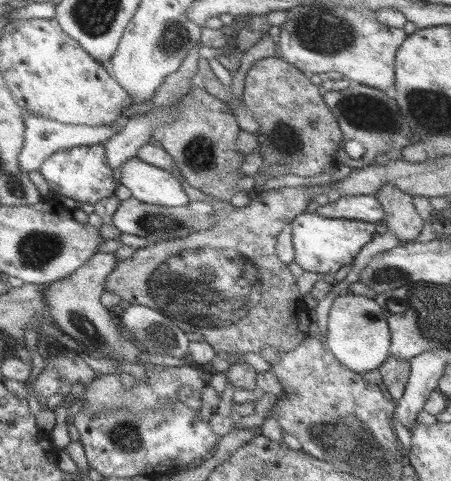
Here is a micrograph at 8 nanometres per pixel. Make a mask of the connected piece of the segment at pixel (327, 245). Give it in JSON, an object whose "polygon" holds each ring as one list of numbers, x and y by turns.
{"polygon":[[302,212,292,219,294,261,304,272,341,276,350,262,376,233,376,224,360,220,322,217,316,213]]}

